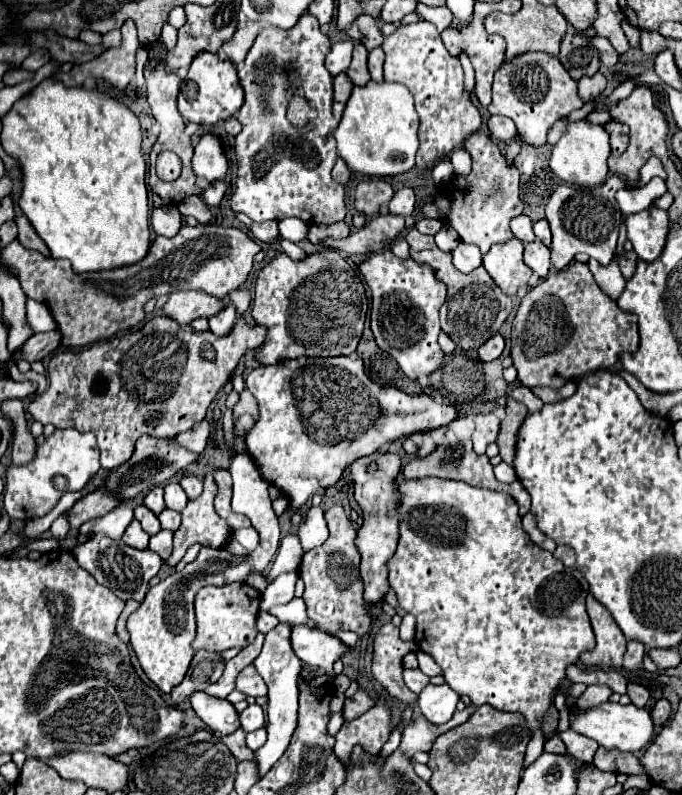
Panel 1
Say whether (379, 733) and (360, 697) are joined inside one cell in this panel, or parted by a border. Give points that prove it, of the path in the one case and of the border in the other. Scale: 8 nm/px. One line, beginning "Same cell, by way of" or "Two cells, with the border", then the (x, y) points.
Two cells, with the border (345, 722), (354, 721), (355, 719), (357, 719), (357, 717), (363, 715), (363, 713), (369, 711), (369, 709), (372, 709), (378, 702)

